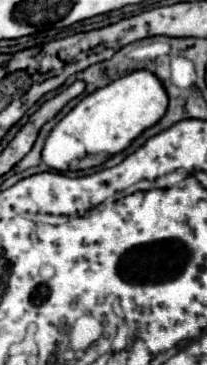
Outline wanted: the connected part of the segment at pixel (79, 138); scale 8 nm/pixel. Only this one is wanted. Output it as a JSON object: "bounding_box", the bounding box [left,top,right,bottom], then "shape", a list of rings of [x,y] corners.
{"bounding_box":[43,70,167,172],"shape":[[[135,70],[115,82],[87,94],[47,136],[43,162],[59,172],[101,166],[107,158],[123,152],[139,134],[157,124],[167,112],[167,92],[149,70]]]}

